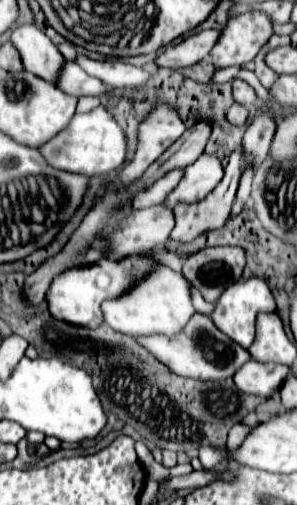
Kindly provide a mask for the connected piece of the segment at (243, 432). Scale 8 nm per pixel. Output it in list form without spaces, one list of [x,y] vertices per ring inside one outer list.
[[[234,425],[232,429],[230,429],[230,433],[228,433],[228,447],[230,447],[230,451],[234,451],[242,441],[244,441],[244,437],[250,433],[250,427],[246,427],[246,425]]]

